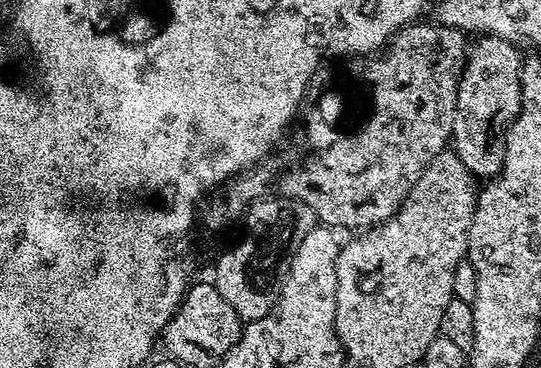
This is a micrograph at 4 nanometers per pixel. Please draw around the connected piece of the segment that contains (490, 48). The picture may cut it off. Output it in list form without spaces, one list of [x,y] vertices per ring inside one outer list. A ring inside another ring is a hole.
[[[480,34],[479,39],[470,44],[467,63],[463,66],[461,81],[457,89],[457,109],[451,130],[451,143],[457,157],[461,157],[461,165],[469,169],[469,173],[480,180],[487,181],[499,174],[503,168],[503,150],[507,144],[507,130],[519,116],[521,109],[521,73],[523,59],[519,55],[520,48],[514,43],[507,43],[495,35]]]

